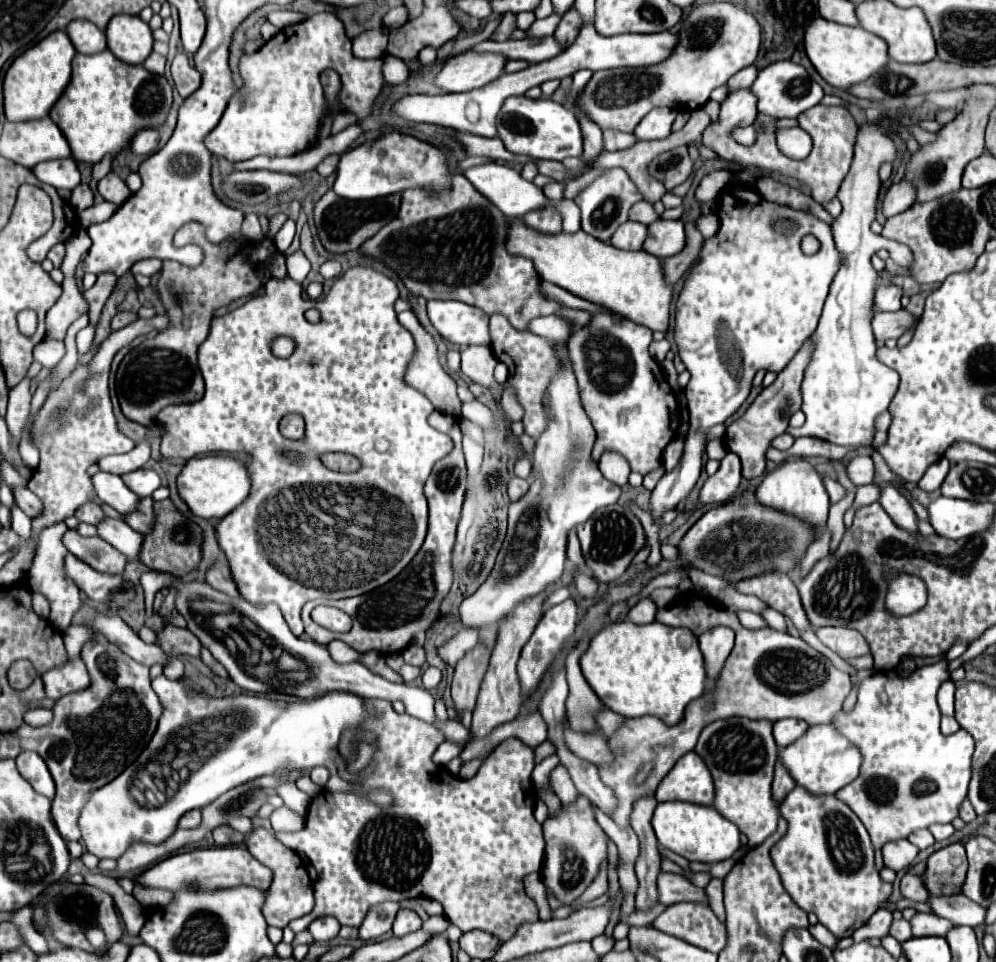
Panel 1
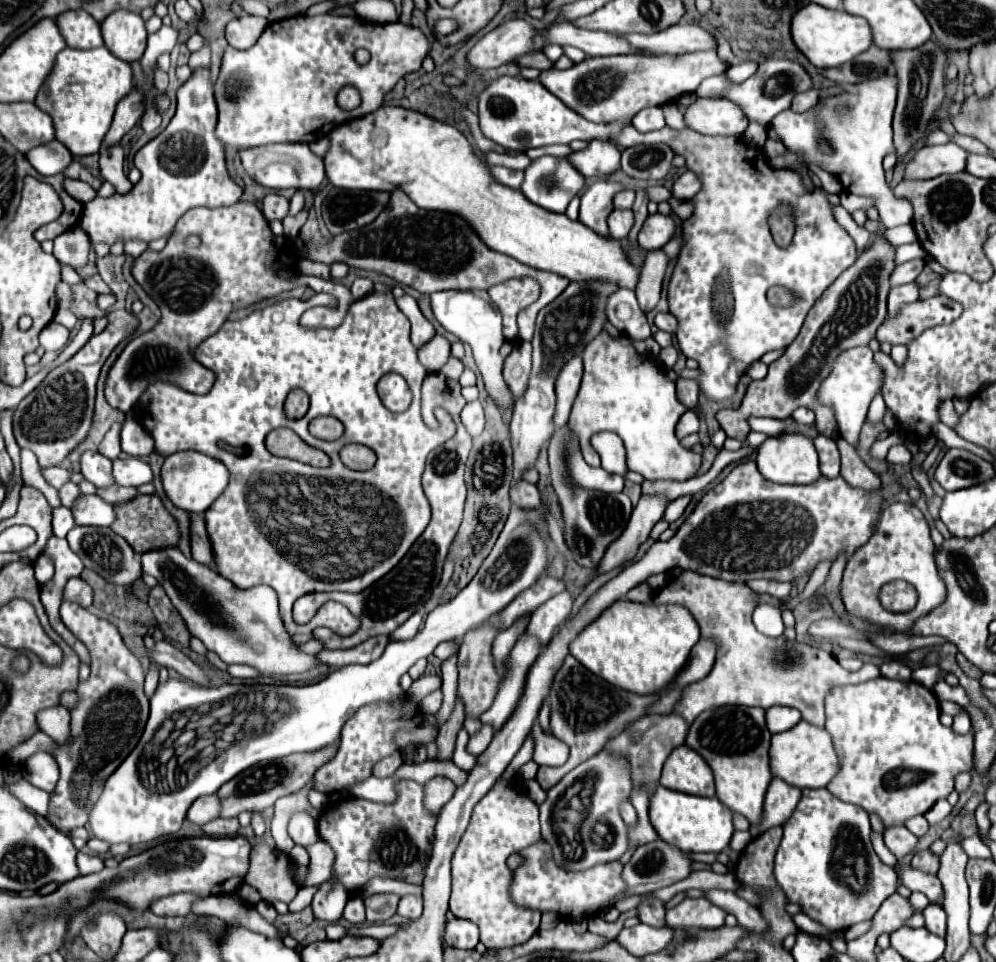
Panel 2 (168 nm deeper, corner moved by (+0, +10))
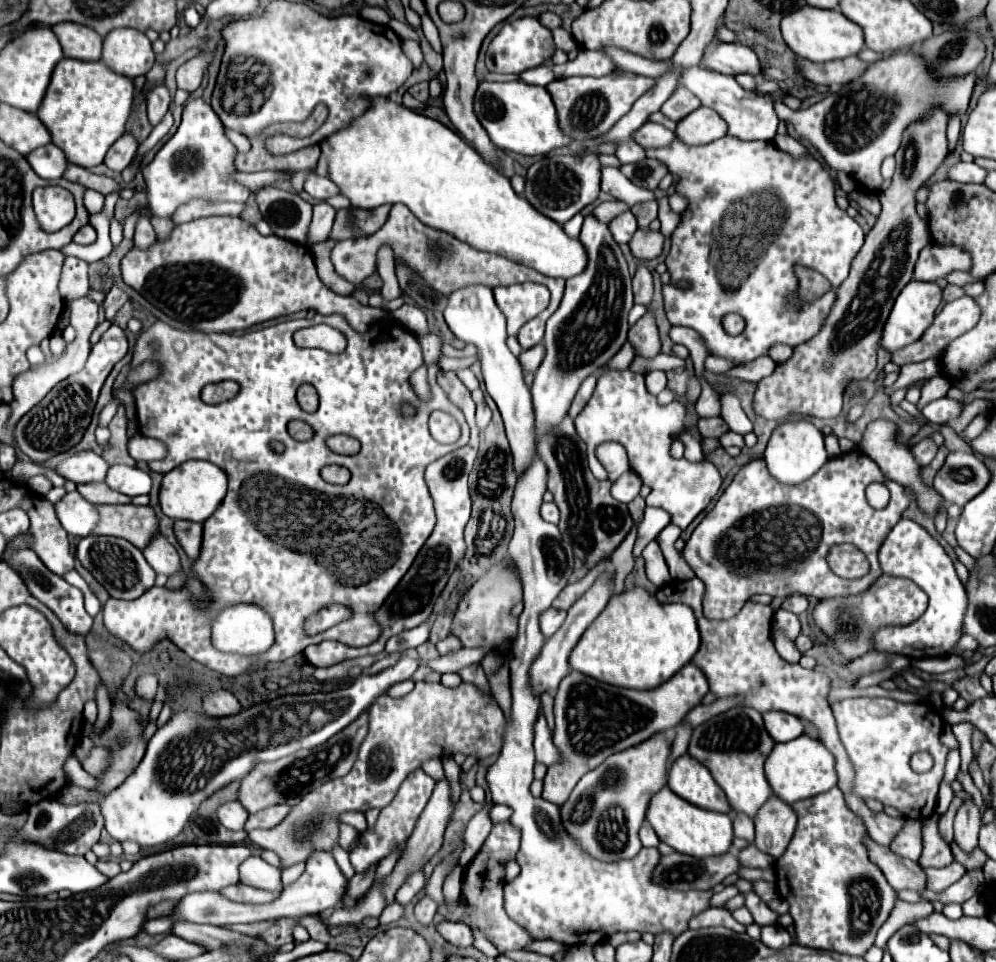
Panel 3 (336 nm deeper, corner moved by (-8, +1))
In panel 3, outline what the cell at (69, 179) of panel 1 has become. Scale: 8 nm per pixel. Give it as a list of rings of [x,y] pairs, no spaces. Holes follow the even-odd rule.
[[[47,144],[33,150],[27,156],[27,160],[33,166],[33,170],[45,180],[59,180],[69,166],[69,160],[65,158],[63,150],[57,148],[55,144]]]

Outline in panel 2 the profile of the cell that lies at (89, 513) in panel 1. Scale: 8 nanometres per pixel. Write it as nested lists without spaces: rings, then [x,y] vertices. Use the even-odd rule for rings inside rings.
[[[71,481],[59,489],[59,499],[61,499],[61,505],[65,505],[65,507],[71,507],[73,499],[77,499],[77,495],[79,495],[79,487]]]

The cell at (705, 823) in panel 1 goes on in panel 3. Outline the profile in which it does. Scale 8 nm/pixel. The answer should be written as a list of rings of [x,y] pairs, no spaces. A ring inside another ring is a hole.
[[[667,786],[653,796],[647,810],[647,820],[661,842],[669,844],[675,852],[689,854],[693,858],[723,856],[729,852],[733,844],[733,820],[729,814],[719,814],[713,810],[693,806],[687,800],[679,798],[675,792],[671,792]]]

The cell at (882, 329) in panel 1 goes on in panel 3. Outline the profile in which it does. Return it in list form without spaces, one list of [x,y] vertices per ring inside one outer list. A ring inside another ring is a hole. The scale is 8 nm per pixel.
[[[969,296],[945,304],[943,310],[935,316],[933,324],[923,332],[923,336],[917,342],[893,352],[891,362],[903,366],[909,362],[937,358],[951,340],[969,332],[979,322],[979,314],[979,306]]]

